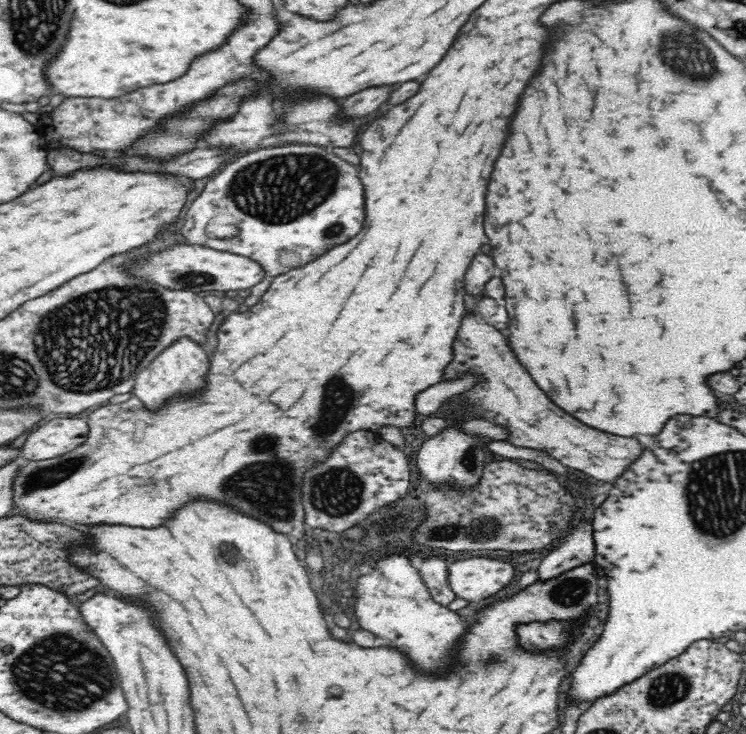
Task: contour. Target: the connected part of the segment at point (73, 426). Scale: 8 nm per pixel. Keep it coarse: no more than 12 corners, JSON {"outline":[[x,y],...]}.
{"outline":[[56,418],[36,428],[20,456],[48,460],[88,438],[82,418]]}

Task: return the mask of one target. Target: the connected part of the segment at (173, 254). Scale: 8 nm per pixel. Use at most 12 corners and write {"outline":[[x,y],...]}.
{"outline":[[188,244],[128,272],[170,290],[223,295],[266,278],[247,256]]}

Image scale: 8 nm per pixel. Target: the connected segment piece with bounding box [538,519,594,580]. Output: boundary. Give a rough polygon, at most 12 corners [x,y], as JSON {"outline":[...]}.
{"outline":[[590,519],[570,528],[541,560],[550,580],[594,558]]}

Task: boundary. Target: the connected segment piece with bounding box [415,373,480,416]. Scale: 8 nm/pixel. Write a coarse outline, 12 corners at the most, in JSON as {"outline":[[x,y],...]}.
{"outline":[[476,373],[442,380],[415,396],[415,410],[434,416],[450,396],[480,383]]}

